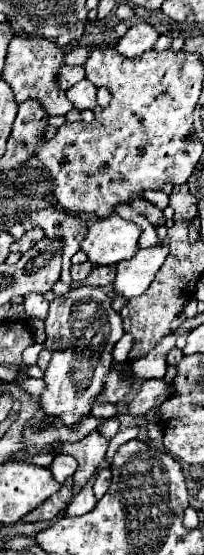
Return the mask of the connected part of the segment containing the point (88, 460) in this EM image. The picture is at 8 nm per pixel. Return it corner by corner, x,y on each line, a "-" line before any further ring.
94,430
80,442
56,446
58,454
60,452
70,454
78,460
78,470
76,470
76,478
74,478
74,492
80,492
80,488
90,480
90,476
94,474
98,464
104,460
106,450
108,450
108,442
110,440
102,432

